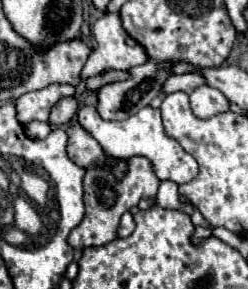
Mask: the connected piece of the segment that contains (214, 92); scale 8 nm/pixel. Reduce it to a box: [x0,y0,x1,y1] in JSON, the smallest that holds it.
[189,86,229,120]

